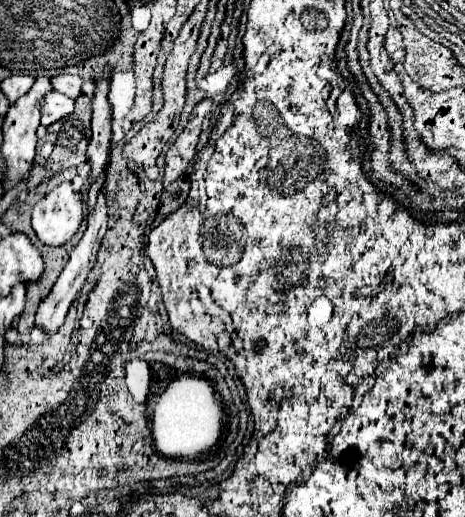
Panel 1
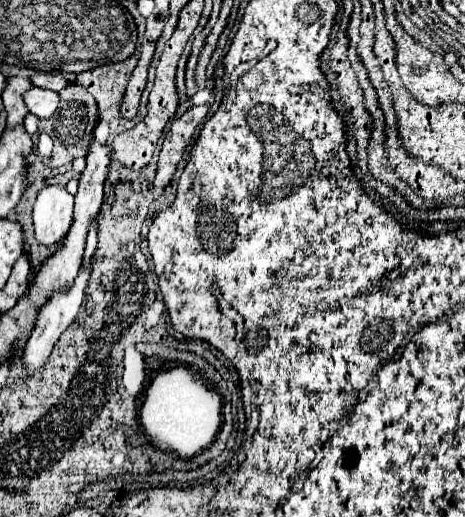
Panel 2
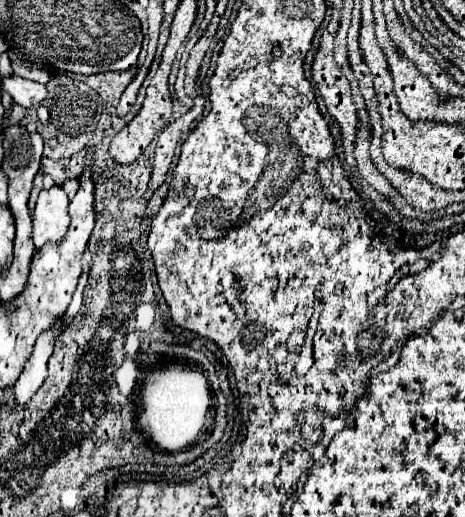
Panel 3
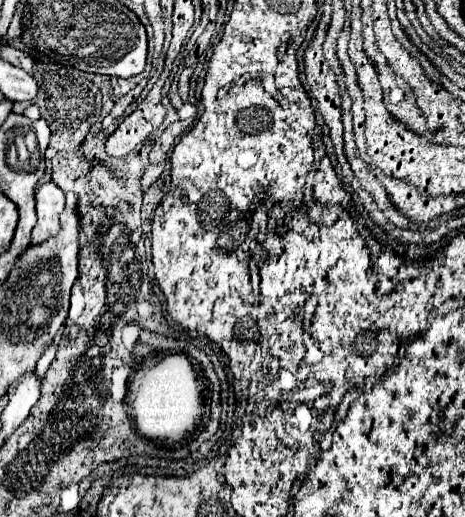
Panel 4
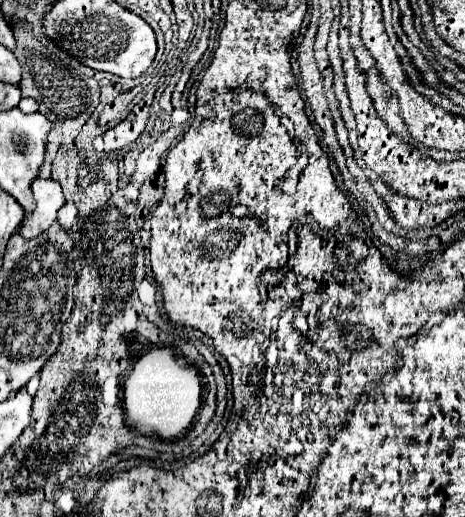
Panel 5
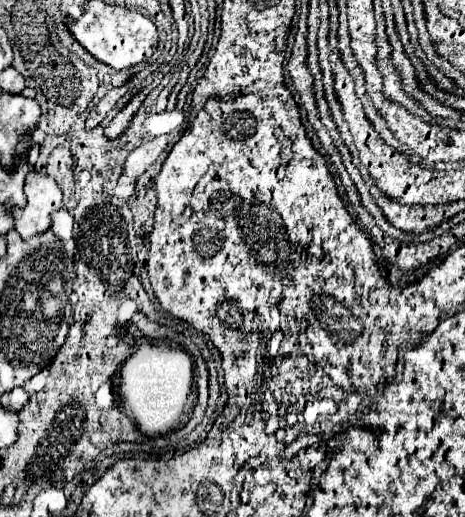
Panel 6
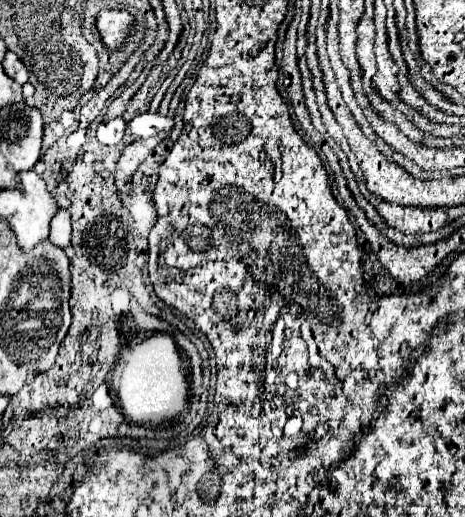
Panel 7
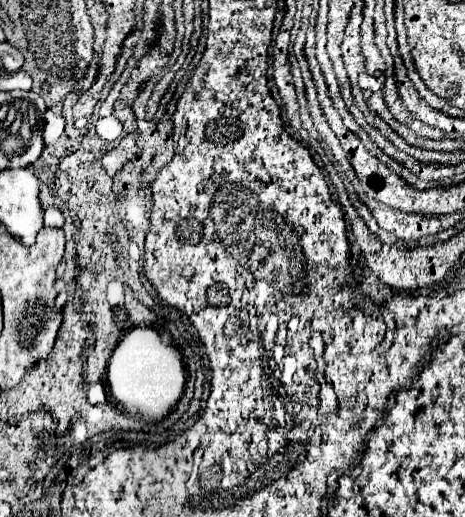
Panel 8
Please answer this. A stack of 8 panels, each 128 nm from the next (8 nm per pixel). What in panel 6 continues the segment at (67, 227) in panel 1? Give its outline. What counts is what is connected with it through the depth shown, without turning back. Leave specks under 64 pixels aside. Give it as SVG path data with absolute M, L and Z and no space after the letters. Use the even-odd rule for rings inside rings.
M30 170L26 176L28 204L24 208L12 208L14 230L22 238L32 238L50 228L50 214L62 208L62 192L54 178Z

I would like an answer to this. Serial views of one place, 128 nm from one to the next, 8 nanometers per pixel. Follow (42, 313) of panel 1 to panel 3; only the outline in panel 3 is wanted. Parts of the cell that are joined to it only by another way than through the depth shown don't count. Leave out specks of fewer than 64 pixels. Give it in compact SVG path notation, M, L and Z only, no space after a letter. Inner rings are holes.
M58 320L50 330L46 330L36 340L34 352L28 358L28 362L24 364L24 370L18 378L18 382L14 384L14 398L16 398L18 408L24 408L30 402L30 398L36 394L36 390L42 386L42 382L46 378L46 364L48 364L48 358L52 356L52 348L54 348L54 340L58 336L60 324L62 322Z

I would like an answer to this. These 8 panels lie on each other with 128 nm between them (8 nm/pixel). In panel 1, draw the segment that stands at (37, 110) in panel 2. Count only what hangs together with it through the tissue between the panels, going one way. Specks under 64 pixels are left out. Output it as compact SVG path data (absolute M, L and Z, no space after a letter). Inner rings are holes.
M48 92L42 100L40 100L40 110L42 110L42 124L50 126L52 122L60 120L62 116L70 114L74 110L74 100L60 94L60 92Z

